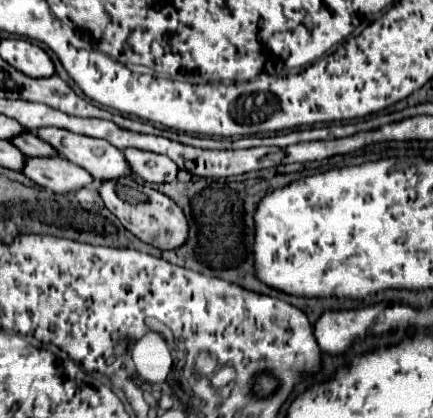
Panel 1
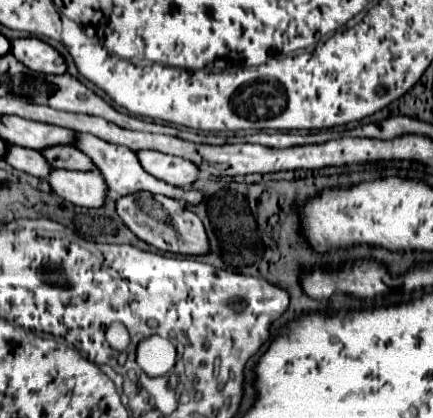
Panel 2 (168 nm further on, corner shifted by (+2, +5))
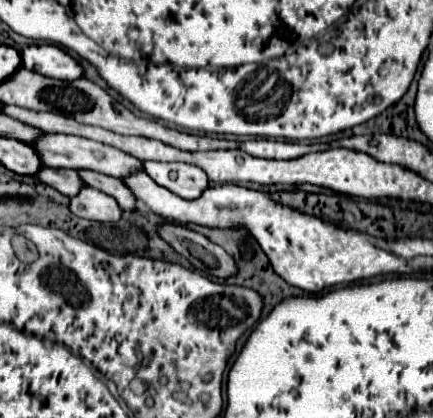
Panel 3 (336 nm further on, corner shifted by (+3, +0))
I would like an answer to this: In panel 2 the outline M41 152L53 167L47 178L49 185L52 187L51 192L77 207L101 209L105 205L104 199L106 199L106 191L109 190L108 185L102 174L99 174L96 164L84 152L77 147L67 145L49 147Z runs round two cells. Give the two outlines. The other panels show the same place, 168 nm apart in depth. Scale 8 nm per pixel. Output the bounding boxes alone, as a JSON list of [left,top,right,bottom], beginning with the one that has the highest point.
[[41,145,99,172],[47,169,109,209]]

